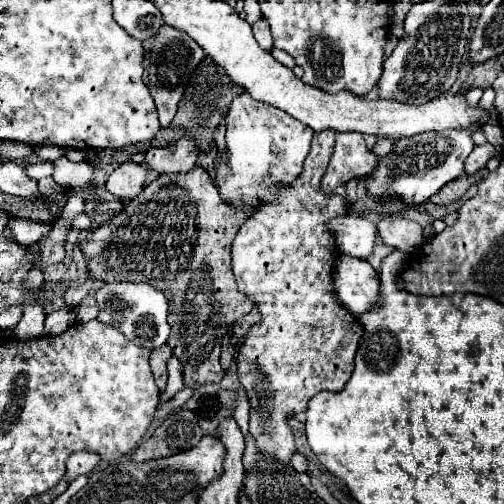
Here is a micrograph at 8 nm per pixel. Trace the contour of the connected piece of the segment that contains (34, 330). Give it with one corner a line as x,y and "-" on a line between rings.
26,297
24,301
24,315
20,319
20,323
14,327
14,335
20,341
28,341
28,339
38,339
42,337
42,327
44,327
44,319
46,319
46,311
42,305
38,305
34,299

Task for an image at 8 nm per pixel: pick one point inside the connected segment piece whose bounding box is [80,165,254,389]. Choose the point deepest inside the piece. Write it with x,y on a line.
176,235

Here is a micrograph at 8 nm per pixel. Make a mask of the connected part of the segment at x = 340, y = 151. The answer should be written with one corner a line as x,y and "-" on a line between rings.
338,133
330,165
322,177
322,193
328,195
346,181
368,175
374,169
376,159
378,157
366,147
362,133

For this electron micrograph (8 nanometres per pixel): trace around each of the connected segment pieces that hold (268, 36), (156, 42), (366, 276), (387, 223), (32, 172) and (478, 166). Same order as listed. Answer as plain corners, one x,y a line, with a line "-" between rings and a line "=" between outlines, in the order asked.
260,19
260,21
256,21
256,23
252,25
252,29
254,29
254,37
256,37
258,45
260,45
262,49
266,49
266,51
272,51
274,43
272,43
272,33
270,33
268,21
266,21
266,19
=
162,25
160,31
152,39
144,41
144,49
148,53
142,63
144,65
144,81
146,81
146,87
148,87
154,103
156,103
160,125
168,127
176,115
178,101
182,99
182,93
190,81
192,71
198,67
198,63
204,57
204,51
196,45
196,41
192,37
188,37
186,33
182,33
170,25
=
338,255
338,265
334,265
334,293
338,297
338,303
344,309
350,309
354,315
362,315
370,311
372,307
378,305
378,289
380,289
380,279
372,265
366,259
356,259
348,255
=
384,219
378,223
380,239
402,253
412,253
424,243
424,229
408,219
=
38,161
38,163
32,163
26,167
26,175
32,179
32,181
40,181
44,177
50,177
54,173
54,165
48,163
48,161
=
484,143
484,145
478,145
472,149
472,153
466,157
466,173
478,173
486,167
486,161
496,155
496,149
490,145
490,143

